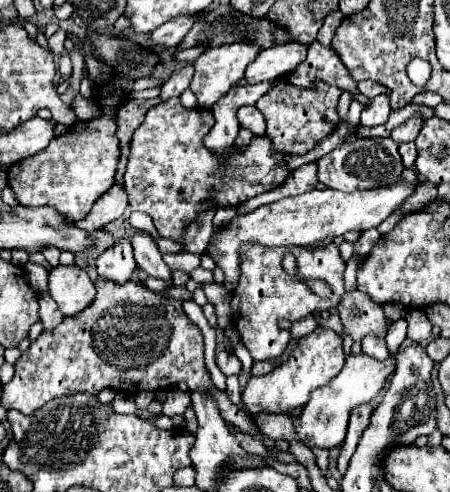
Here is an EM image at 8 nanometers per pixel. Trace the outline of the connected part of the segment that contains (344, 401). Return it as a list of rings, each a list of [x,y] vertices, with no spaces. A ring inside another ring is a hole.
[[[350,354],[344,362],[344,368],[336,378],[332,378],[326,386],[320,386],[310,394],[308,404],[304,406],[302,414],[298,420],[294,420],[294,428],[300,436],[300,440],[310,446],[310,448],[336,448],[338,444],[344,442],[346,436],[346,426],[350,412],[360,406],[370,402],[382,388],[384,382],[388,380],[390,374],[396,370],[396,358],[390,354],[386,360],[374,360],[366,354]]]

